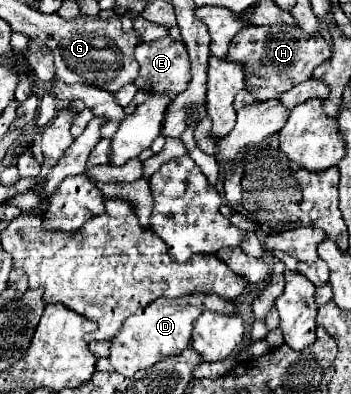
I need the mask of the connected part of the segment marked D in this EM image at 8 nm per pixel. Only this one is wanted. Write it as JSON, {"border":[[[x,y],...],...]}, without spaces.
{"border":[[[187,295],[177,299],[157,299],[145,309],[139,309],[133,317],[127,317],[119,333],[111,341],[109,361],[113,369],[125,377],[133,377],[135,371],[151,367],[169,355],[177,355],[191,345],[191,333],[195,319],[205,311],[233,313],[235,305],[217,295]]]}

